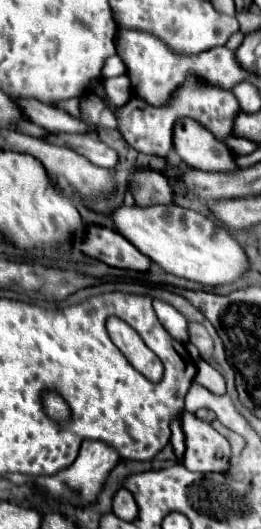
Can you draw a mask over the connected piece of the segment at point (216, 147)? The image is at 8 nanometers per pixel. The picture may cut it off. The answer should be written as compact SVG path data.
M188 119L174 129L174 149L192 169L206 173L234 173L240 169L222 141L216 141L208 129Z

